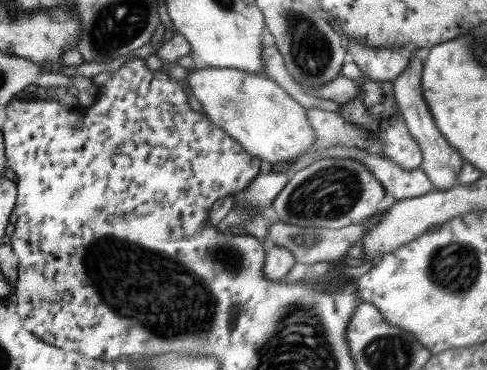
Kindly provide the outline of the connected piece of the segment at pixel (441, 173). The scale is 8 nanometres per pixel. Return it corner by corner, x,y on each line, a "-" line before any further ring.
412,54
411,62
409,62
406,69
399,74
399,78
395,78
392,82
395,102
399,112
402,114
406,127
410,130
411,136
416,140
415,142
417,142
421,150
423,162
420,168
429,177
435,190
449,190
457,182
462,181
460,172
465,160
462,159
457,150
453,150
447,144
447,140
443,138
443,134
437,130
437,126
433,122
433,115
423,96
421,84
423,67
421,60

